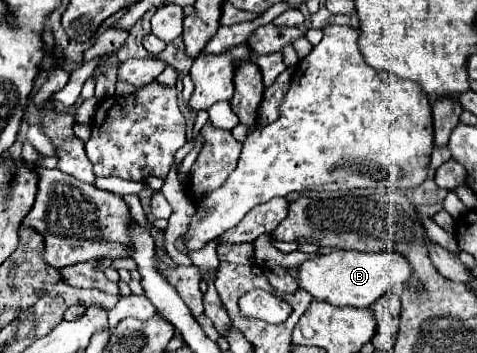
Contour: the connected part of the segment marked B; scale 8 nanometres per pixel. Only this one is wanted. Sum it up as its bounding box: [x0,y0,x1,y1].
[298,249,412,307]

